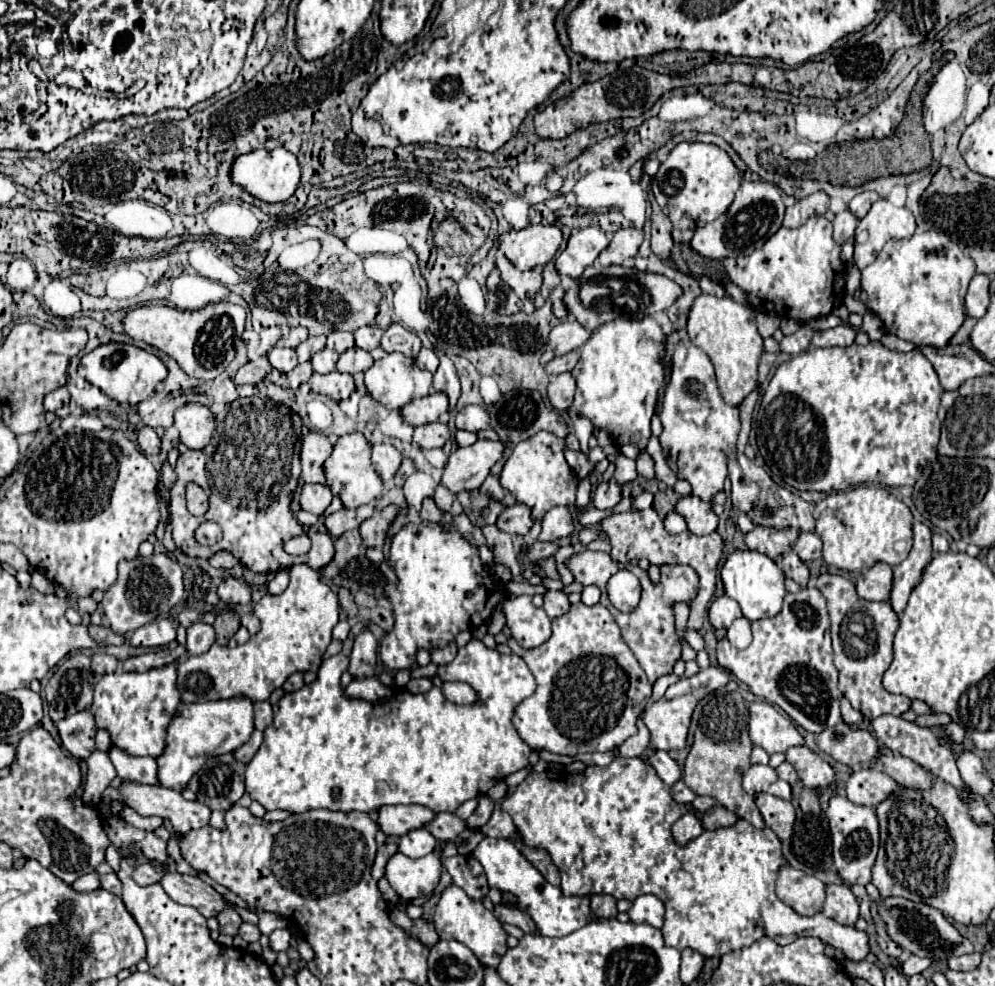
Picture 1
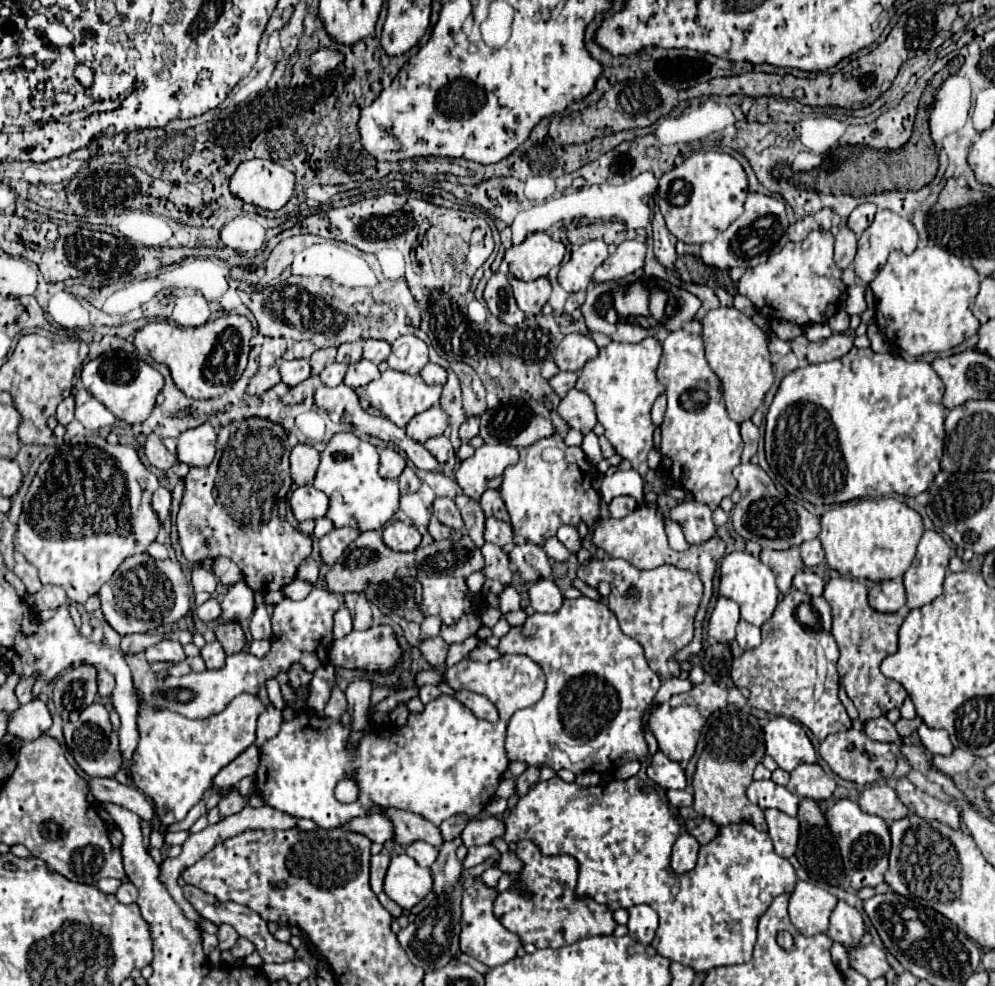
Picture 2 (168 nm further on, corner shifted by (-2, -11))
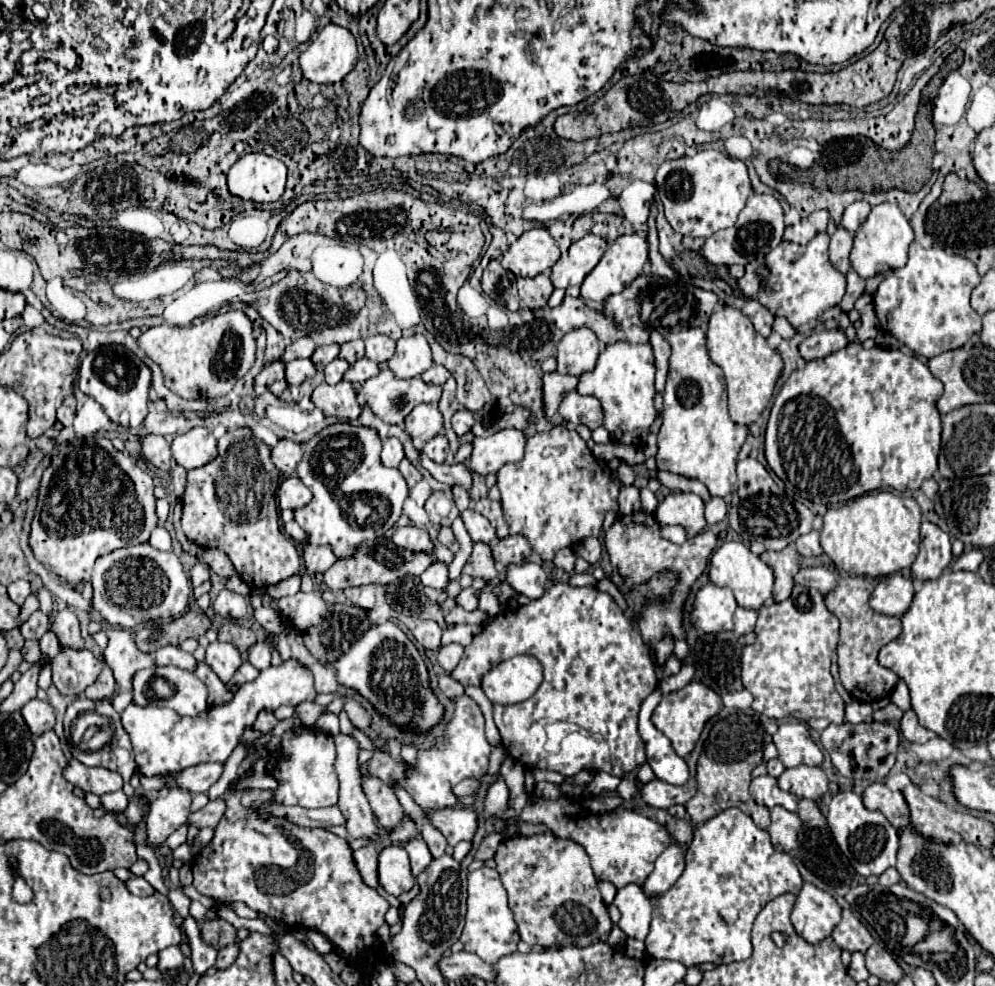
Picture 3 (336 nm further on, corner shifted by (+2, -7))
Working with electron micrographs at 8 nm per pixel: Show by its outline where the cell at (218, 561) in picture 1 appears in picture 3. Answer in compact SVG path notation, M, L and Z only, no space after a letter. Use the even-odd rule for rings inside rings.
M205 549L203 551L203 561L223 579L229 579L229 577L235 575L235 567L231 565L229 557L219 549Z

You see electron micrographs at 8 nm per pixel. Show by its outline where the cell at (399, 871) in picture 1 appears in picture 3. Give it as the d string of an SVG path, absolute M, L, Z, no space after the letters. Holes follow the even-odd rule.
M389 845L379 853L379 885L399 897L415 885L415 877L411 875L409 855L403 845Z

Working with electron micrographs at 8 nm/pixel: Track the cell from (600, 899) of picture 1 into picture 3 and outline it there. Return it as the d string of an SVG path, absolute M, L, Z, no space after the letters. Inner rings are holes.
M551 831L531 837L511 835L499 843L495 861L509 895L509 909L515 913L521 939L527 945L555 947L607 941L613 923L597 889L587 851L577 841L555 837Z

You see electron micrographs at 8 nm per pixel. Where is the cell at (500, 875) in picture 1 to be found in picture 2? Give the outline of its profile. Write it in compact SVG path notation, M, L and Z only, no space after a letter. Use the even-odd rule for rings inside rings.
M477 845L477 847L471 847L465 861L463 861L463 867L475 867L475 865L481 865L483 861L487 859L493 859L493 865L497 867L499 859L501 859L501 853L497 851L495 845Z

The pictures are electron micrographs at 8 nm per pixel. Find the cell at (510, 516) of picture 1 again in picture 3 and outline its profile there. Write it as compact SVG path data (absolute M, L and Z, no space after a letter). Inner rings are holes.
M465 509L461 511L461 519L471 535L471 539L477 543L477 541L483 541L483 543L495 543L497 541L497 535L495 535L495 529L491 527L491 523L477 511L473 509Z

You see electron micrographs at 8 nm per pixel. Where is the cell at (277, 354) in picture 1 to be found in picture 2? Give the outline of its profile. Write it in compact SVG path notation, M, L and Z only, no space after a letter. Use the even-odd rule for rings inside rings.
M293 359L293 361L279 361L281 381L289 387L305 381L309 377L309 359Z

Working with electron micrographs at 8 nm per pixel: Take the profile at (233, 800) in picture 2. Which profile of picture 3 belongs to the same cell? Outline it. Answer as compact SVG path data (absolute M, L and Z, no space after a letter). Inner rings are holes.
M215 799L215 801L209 801L205 805L205 809L201 811L195 811L189 815L189 823L195 825L197 829L203 829L203 827L215 827L219 823L219 819L223 817L225 813L225 801L223 799Z

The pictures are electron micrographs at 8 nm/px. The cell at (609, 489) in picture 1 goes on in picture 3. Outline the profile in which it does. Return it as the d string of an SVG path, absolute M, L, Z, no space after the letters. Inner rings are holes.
M629 485L629 487L621 487L619 493L619 513L621 515L631 515L641 511L641 499L639 499L639 489Z

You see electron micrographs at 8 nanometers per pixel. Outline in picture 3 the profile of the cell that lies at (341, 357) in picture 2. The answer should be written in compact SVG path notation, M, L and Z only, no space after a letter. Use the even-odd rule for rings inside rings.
M355 339L355 341L349 341L349 343L343 343L341 345L341 353L339 357L349 361L349 363L355 363L357 359L361 359L365 355L365 345L363 345L363 339Z

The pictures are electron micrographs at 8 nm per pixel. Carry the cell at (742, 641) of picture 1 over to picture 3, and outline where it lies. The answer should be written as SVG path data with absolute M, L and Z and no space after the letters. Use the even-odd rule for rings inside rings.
M737 607L737 611L735 611L735 633L737 635L751 633L755 629L755 623L757 623L757 611L755 609Z

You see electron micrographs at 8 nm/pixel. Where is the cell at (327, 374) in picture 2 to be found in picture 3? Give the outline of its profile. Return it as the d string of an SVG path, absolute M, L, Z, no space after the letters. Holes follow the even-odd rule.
M335 359L325 367L325 381L329 385L335 385L343 379L343 373L349 369L349 363L345 359Z

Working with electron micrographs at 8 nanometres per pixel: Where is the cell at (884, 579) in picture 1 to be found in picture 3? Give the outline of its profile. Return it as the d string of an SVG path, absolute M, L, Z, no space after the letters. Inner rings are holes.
M893 573L877 583L869 605L875 613L901 617L911 607L913 595L915 595L913 581L901 573Z

